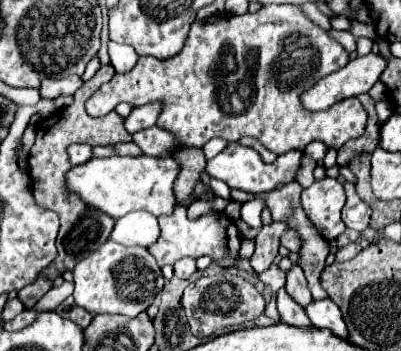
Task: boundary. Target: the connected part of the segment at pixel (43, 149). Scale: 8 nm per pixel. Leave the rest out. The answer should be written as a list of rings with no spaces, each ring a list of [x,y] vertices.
[[[110,64],[100,66],[100,70],[94,74],[94,78],[84,82],[76,90],[74,104],[62,108],[60,112],[52,114],[50,118],[44,118],[42,122],[36,124],[36,142],[34,142],[34,146],[30,150],[30,156],[28,156],[28,174],[30,174],[32,186],[34,186],[36,204],[58,212],[60,232],[58,232],[58,238],[56,238],[58,258],[38,274],[36,282],[28,284],[26,288],[22,288],[18,292],[18,298],[26,308],[32,308],[52,288],[54,278],[62,276],[66,270],[74,270],[76,262],[86,258],[90,252],[98,250],[110,238],[110,232],[112,232],[112,228],[116,224],[116,220],[110,218],[108,214],[102,214],[100,210],[94,210],[94,208],[86,206],[82,202],[82,198],[78,194],[74,194],[66,186],[66,172],[70,170],[70,160],[68,160],[66,148],[70,144],[114,146],[118,142],[132,142],[132,136],[124,130],[124,120],[116,112],[110,112],[104,118],[90,118],[86,114],[86,110],[84,110],[84,102],[92,96],[92,92],[96,92],[102,86],[102,82],[108,82],[112,76],[114,76],[114,68]]]

